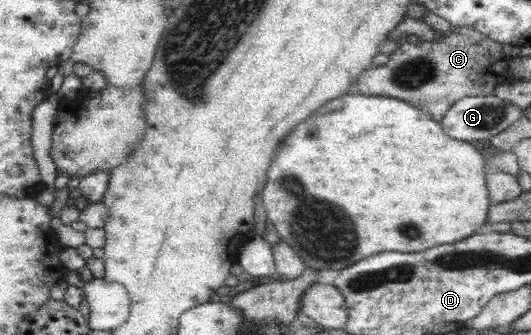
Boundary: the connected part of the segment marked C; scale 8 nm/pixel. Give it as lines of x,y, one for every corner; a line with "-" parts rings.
457,28
453,31
443,31
441,41
423,41
420,45
410,44
405,40
389,55
387,63
379,67
370,66
364,70
355,81
357,93
366,96
394,97
405,100
417,109
426,111
435,121
440,122
447,110
462,97
494,95
495,88
505,82
514,81
510,74
510,61
503,53
501,44
491,41
481,33
471,28

